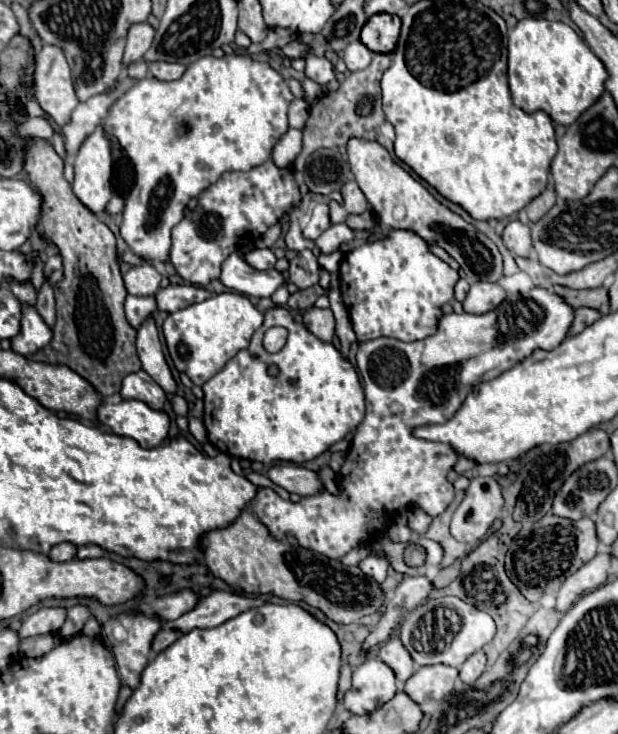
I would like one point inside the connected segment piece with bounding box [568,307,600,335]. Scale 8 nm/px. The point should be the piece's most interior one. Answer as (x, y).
(583, 317)

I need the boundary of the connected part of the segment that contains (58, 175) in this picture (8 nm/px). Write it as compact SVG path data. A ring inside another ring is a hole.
M32 143L28 159L24 159L24 179L40 191L44 211L40 211L40 229L58 245L64 259L64 277L54 285L56 323L52 341L32 355L34 361L62 363L72 367L80 377L90 381L104 397L120 391L120 383L128 373L138 371L136 331L126 321L124 299L126 287L120 273L116 239L108 225L88 211L76 199L72 185L62 175L64 159L50 143Z

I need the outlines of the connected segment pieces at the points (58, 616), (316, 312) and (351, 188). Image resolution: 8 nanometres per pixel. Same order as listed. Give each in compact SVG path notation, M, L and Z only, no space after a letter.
M42 607L30 617L24 619L20 627L20 637L40 635L40 633L58 633L60 627L66 621L66 609L64 607Z
M318 307L306 309L304 325L322 341L332 341L334 337L334 315L330 309L318 309Z
M348 181L342 187L343 206L346 207L348 215L360 215L366 211L368 201L364 197L364 193L360 191L356 181Z

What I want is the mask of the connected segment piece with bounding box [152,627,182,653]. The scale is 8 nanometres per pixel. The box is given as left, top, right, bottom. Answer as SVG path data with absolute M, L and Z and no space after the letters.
M164 627L164 629L156 635L156 639L154 639L154 643L152 643L152 649L154 649L156 653L160 653L160 651L164 651L166 647L170 647L180 635L182 635L182 631L176 631L176 629L168 629L168 627Z

